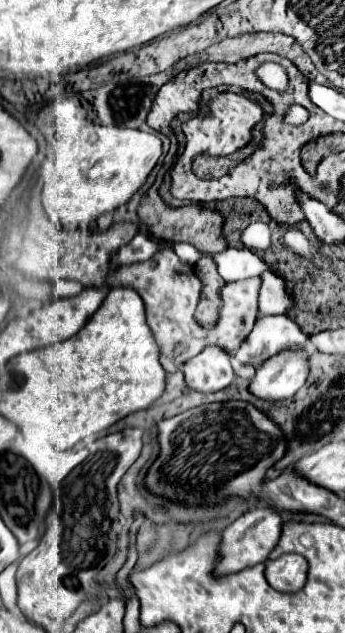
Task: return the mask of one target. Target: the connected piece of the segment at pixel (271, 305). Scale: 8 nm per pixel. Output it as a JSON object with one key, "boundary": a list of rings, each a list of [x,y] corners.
{"boundary":[[[271,271],[261,273],[261,289],[259,289],[259,315],[275,315],[287,313],[291,307],[291,299],[287,297],[285,283],[281,277]]]}

